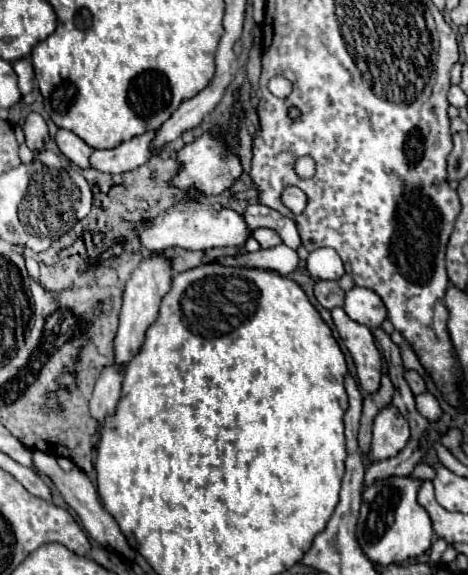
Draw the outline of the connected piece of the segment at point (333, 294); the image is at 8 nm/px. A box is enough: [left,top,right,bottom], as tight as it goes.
[314,280,344,310]

